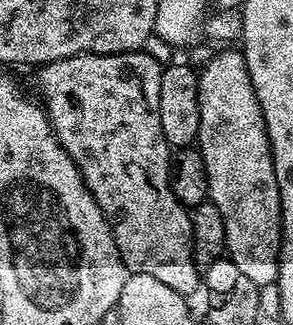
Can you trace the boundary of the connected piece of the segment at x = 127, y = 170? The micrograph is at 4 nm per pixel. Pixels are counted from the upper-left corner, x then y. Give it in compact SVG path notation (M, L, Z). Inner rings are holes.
M137 51L134 53L111 53L102 55L101 53L79 53L66 59L51 61L48 65L39 66L40 73L40 93L39 100L48 111L48 122L52 124L52 130L56 132L56 137L60 141L60 146L70 155L70 159L78 167L86 187L94 195L98 207L108 218L108 224L112 227L112 234L116 240L116 246L120 252L125 266L131 272L154 275L154 279L159 279L161 283L166 283L166 287L174 287L174 291L185 295L192 295L196 288L201 288L202 273L194 259L192 250L192 219L189 210L170 191L168 182L168 159L170 156L170 146L166 143L166 135L162 135L162 119L158 119L158 83L160 82L161 62L156 62L148 54L148 51Z

